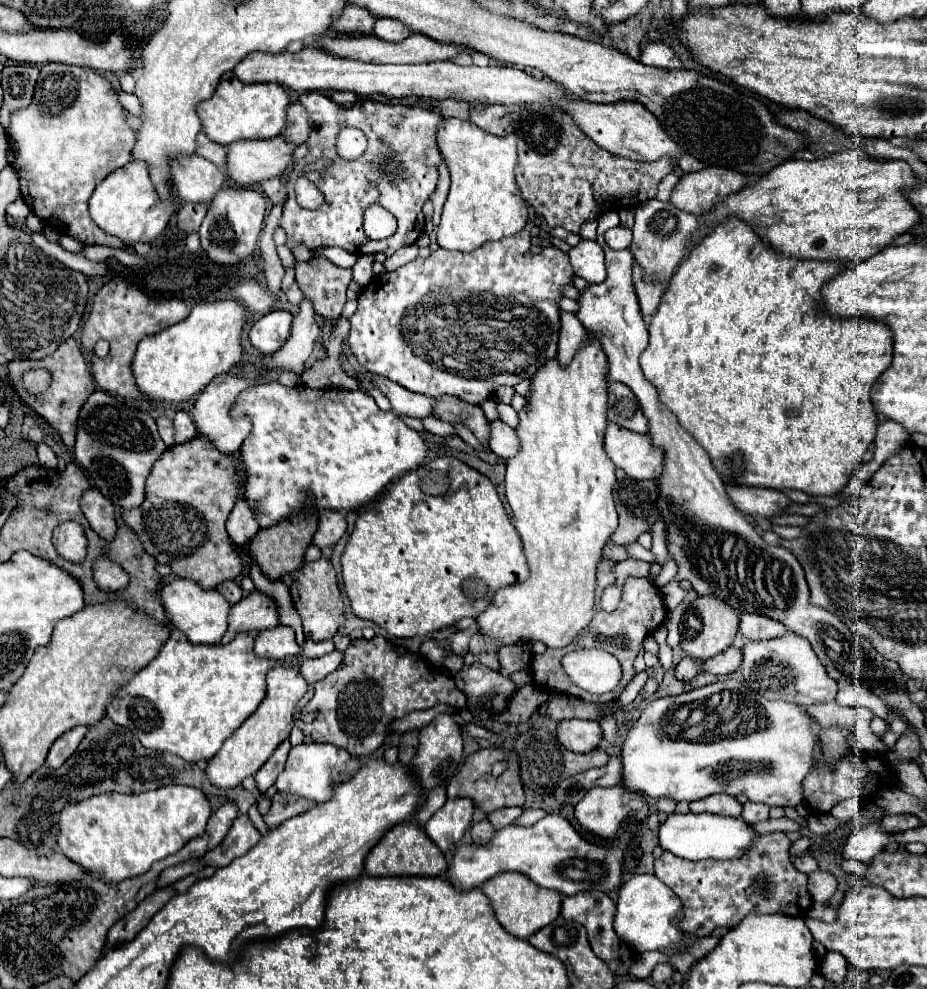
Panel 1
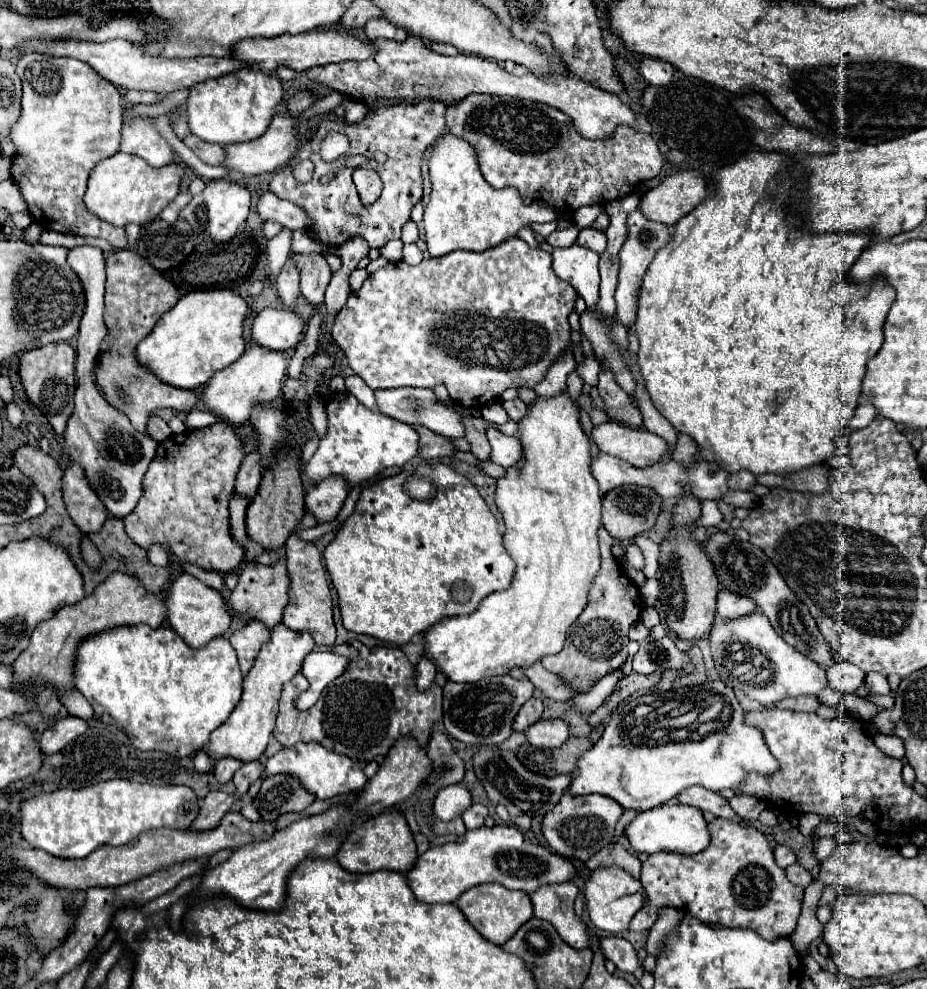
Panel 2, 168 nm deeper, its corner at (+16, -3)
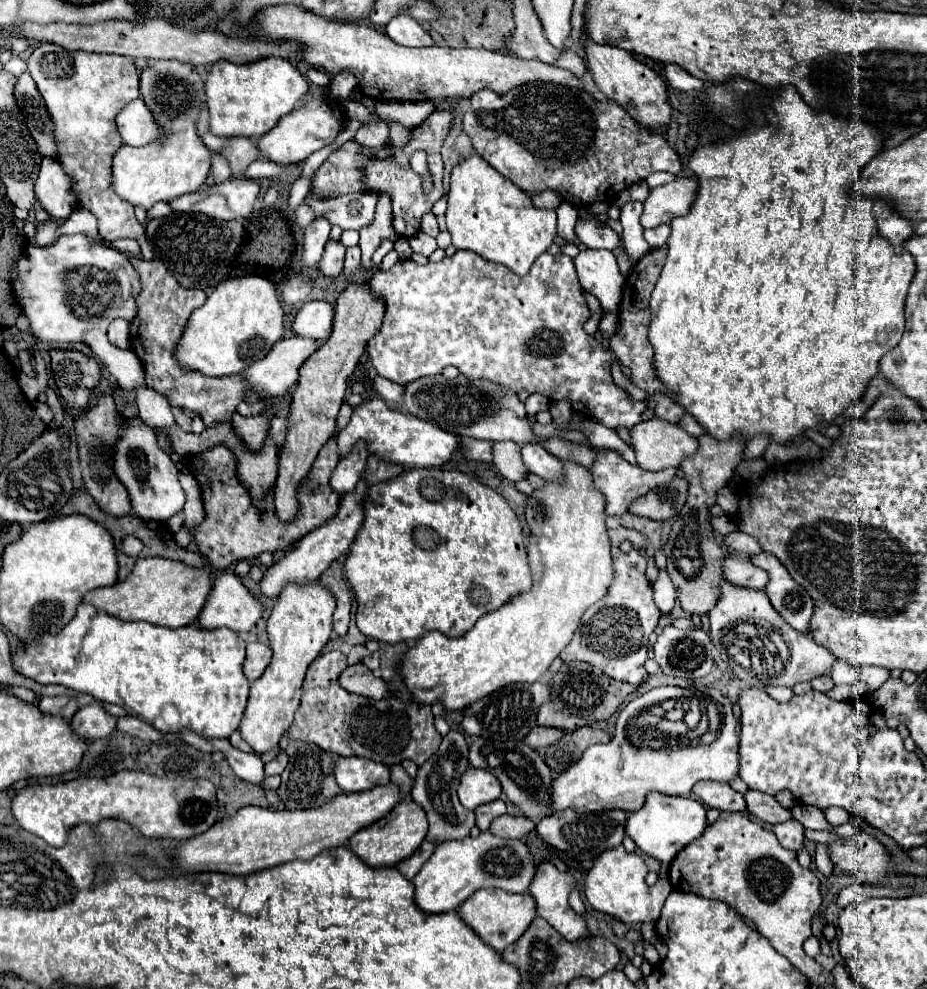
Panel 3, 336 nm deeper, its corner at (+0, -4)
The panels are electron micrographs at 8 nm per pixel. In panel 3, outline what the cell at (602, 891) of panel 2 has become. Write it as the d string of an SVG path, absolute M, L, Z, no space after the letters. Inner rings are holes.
M620 845L612 851L608 851L606 855L600 855L600 859L594 861L594 867L588 871L586 881L584 881L586 899L596 911L606 913L626 925L634 925L634 923L642 923L642 921L656 923L660 917L662 905L672 891L672 885L664 877L654 887L648 887L644 881L646 873L648 873L648 869L642 861L642 857L636 853L628 853Z

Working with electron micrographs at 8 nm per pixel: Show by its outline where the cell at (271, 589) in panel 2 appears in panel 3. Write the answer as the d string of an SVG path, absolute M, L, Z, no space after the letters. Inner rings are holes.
M362 479L360 487L356 487L356 495L348 495L348 499L342 499L340 509L332 519L328 519L324 525L316 527L306 537L302 537L294 549L290 549L280 561L276 561L270 569L264 571L264 577L260 581L262 595L268 599L276 599L284 591L284 587L290 583L308 585L308 583L318 581L318 577L324 573L324 569L328 569L330 563L336 561L342 553L346 553L348 547L352 545L352 541L362 525L362 519L364 519L364 513L362 513L364 495L366 495L366 485Z

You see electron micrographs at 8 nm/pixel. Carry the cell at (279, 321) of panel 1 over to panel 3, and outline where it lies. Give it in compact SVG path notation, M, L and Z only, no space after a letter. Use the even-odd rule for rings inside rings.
M310 301L296 313L292 323L292 333L308 337L314 341L326 341L332 331L334 309L326 301Z

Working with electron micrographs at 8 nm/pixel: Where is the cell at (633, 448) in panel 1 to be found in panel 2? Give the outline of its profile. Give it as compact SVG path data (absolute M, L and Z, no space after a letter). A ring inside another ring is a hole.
M614 420L594 426L592 440L602 452L626 460L638 468L646 468L658 462L668 452L668 444L664 442L664 438L648 430L628 428Z

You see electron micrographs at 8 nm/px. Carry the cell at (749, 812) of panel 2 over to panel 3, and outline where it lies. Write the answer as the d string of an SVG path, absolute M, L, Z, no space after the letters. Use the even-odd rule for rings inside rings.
M746 791L744 799L746 799L746 805L748 805L748 811L754 817L758 817L760 821L776 825L776 823L784 823L784 821L792 819L792 813L788 809L782 809L778 805L778 801L772 795L768 795L768 793Z

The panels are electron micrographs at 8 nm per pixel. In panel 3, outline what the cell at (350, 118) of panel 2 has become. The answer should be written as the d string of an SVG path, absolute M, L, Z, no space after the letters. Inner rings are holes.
M376 117L370 123L362 123L360 129L354 135L354 141L358 141L364 147L380 147L388 143L388 127L384 121L378 121Z

